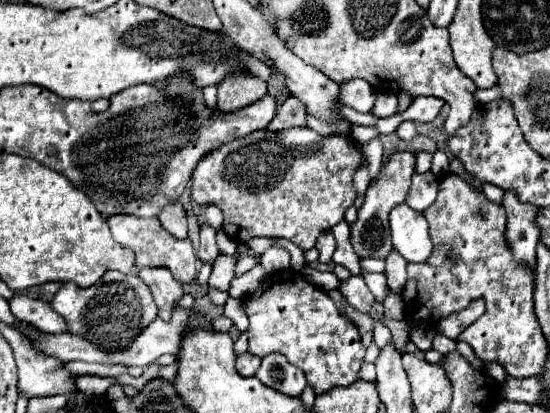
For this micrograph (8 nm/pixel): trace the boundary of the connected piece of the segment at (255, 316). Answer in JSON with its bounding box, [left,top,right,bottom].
[245,270,365,394]

